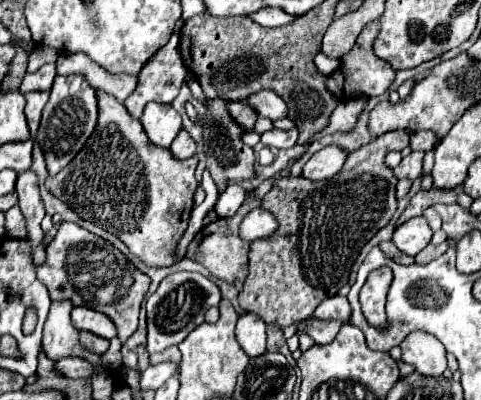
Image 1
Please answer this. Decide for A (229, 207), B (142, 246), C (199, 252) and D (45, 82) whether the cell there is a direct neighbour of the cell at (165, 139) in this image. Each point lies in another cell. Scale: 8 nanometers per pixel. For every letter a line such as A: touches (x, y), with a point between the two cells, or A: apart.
A: apart
B: touches (149, 138)
C: apart
D: apart

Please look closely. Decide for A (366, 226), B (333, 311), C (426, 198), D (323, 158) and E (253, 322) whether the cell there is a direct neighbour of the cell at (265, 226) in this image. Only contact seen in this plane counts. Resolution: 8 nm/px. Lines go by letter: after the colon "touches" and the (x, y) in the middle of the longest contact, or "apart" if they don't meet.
A: touches (277, 221)
B: apart
C: apart
D: apart
E: apart

